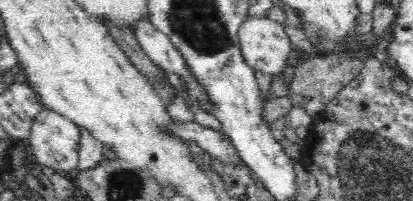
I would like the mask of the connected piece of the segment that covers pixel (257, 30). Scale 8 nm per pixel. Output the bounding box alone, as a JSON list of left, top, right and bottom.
[240,18,292,78]

